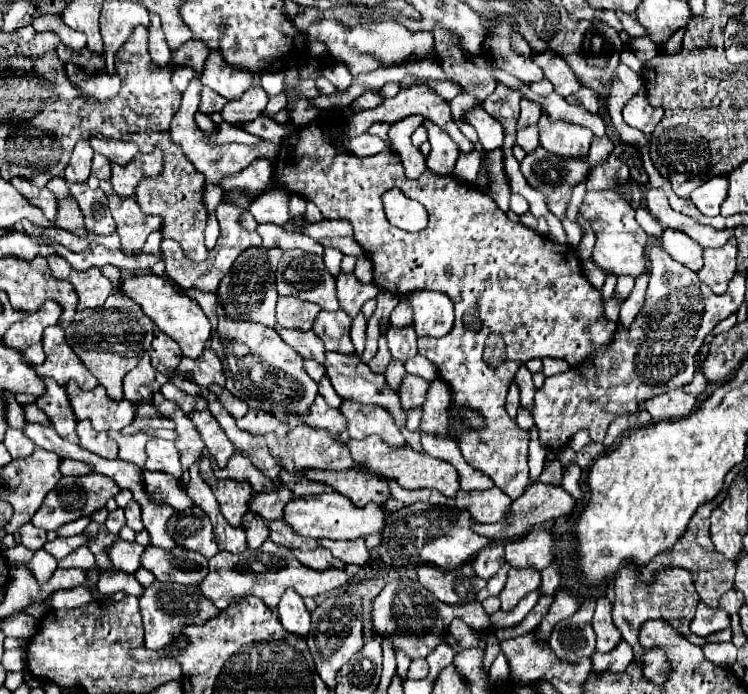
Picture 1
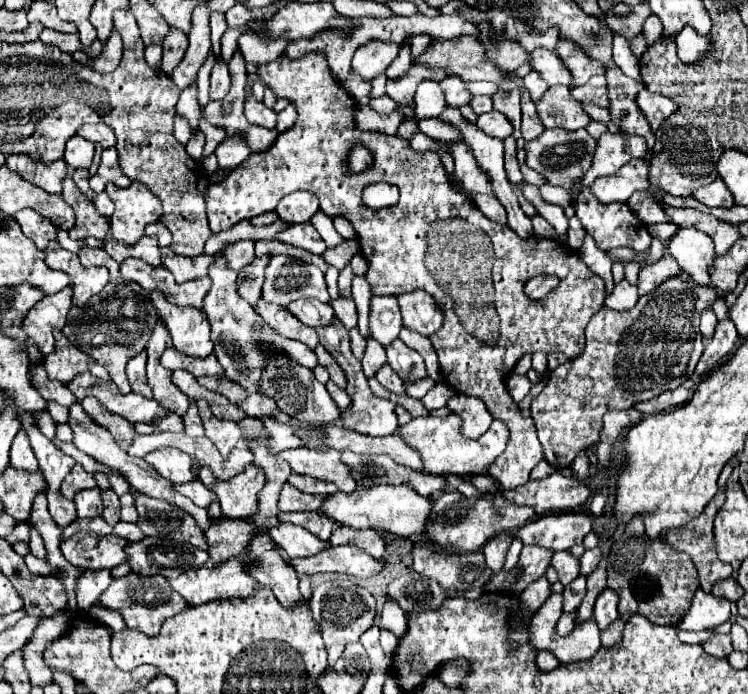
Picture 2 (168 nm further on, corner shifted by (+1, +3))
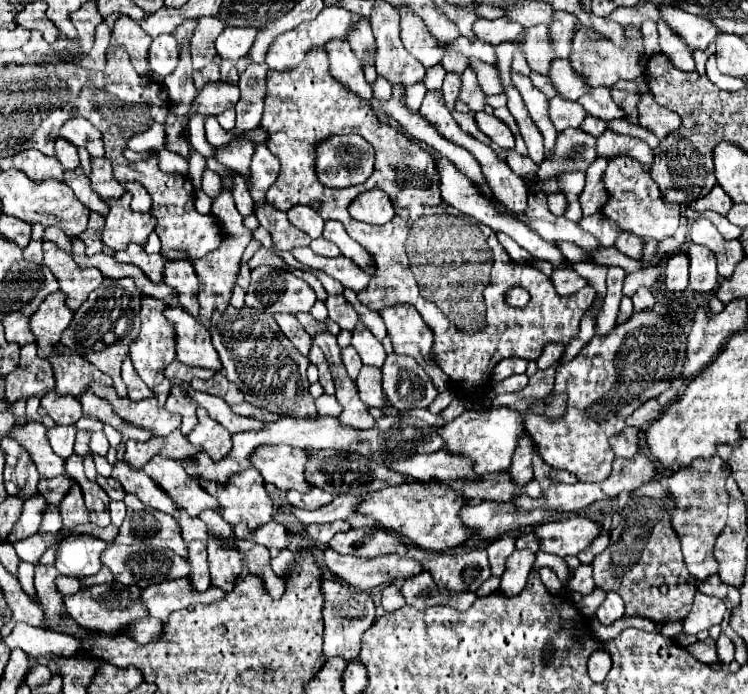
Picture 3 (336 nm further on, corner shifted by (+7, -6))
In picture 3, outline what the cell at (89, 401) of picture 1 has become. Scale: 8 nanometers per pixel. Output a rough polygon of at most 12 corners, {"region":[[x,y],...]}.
{"region":[[93,383],[89,391],[107,399],[131,425],[169,435],[181,415],[167,413],[155,397],[131,401],[113,387]]}

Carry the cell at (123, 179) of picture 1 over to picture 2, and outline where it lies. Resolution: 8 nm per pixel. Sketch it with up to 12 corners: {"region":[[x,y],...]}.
{"region":[[105,148],[89,184],[95,192],[107,182],[121,188],[131,180],[121,172],[117,148]]}

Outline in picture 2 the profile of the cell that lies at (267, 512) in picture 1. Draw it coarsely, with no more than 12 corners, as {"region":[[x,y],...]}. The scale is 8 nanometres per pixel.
{"region":[[285,482],[281,512],[317,510],[323,496],[305,494]]}

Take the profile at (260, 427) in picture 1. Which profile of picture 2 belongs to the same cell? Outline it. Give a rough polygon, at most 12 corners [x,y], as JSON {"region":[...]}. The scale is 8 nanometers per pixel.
{"region":[[254,391],[237,404],[249,416],[273,416],[281,422],[293,418],[281,412],[271,398]]}

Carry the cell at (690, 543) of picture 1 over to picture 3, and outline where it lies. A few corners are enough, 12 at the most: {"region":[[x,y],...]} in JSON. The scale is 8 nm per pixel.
{"region":[[721,457],[669,475],[671,523],[687,569],[717,573],[731,473]]}

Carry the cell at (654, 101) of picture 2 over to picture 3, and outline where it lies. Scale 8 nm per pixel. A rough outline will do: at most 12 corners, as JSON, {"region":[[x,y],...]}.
{"region":[[651,93],[641,97],[639,123],[659,139],[681,125],[681,117],[655,105]]}

